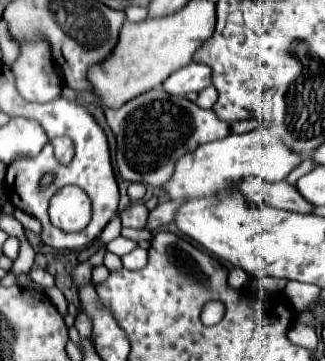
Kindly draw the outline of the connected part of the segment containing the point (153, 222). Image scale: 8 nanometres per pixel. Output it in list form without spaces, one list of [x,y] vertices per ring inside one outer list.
[[[167,201],[167,203],[161,203],[157,205],[151,213],[149,213],[149,219],[147,219],[147,231],[155,231],[157,227],[163,227],[167,223],[173,221],[173,215],[175,215],[175,209],[177,209],[177,203],[175,201]]]

